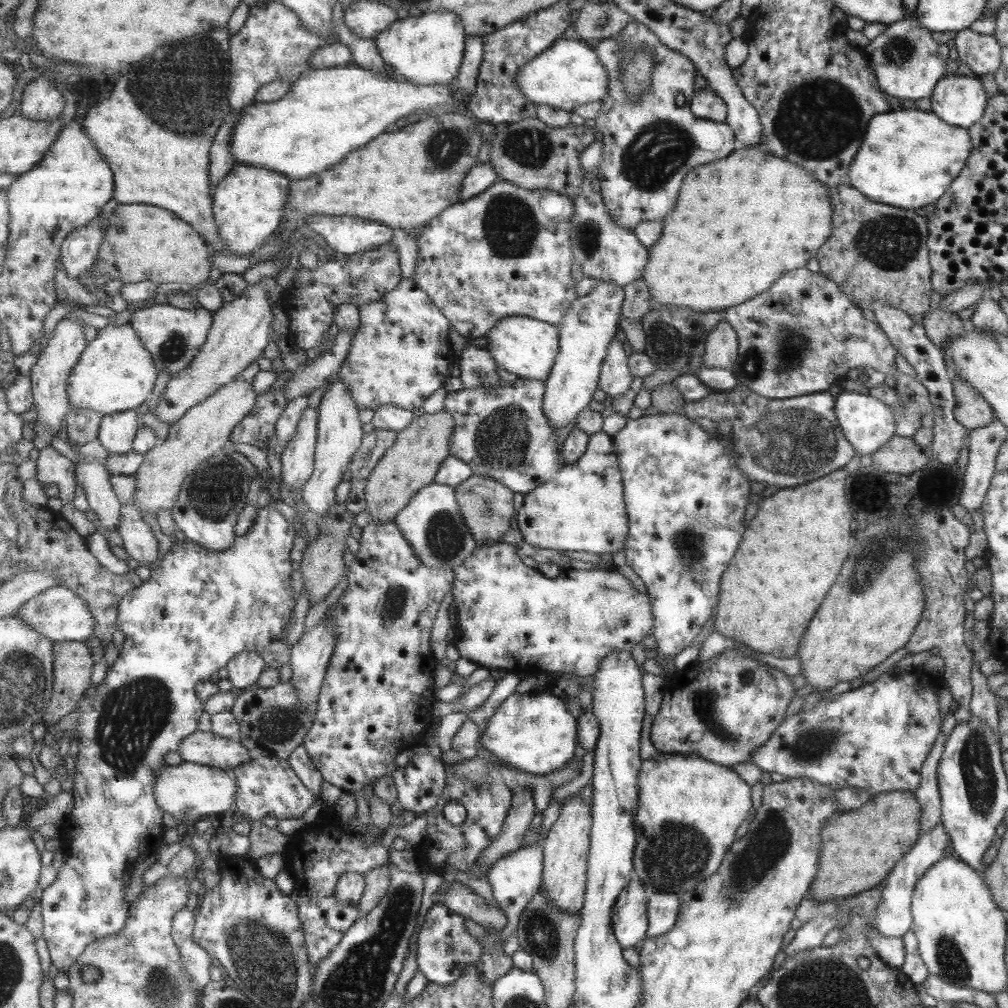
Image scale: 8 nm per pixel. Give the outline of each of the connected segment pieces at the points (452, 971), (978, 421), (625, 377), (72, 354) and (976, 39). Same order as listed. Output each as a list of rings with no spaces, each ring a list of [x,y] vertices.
[[[433,905],[425,919],[425,924],[419,929],[418,946],[416,948],[419,970],[429,980],[430,983],[438,984],[439,986],[447,986],[453,984],[457,979],[462,977],[464,968],[475,964],[482,959],[484,944],[475,936],[469,934],[467,930],[467,917],[453,912],[447,905]]]
[[[951,376],[952,393],[955,401],[953,416],[967,430],[987,426],[995,417],[992,407],[967,383],[963,383],[957,376]]]
[[[615,339],[600,374],[600,389],[613,399],[627,394],[633,384],[634,374],[628,360],[623,342]]]
[[[63,319],[56,326],[47,346],[38,355],[38,360],[31,368],[32,390],[34,393],[37,420],[48,425],[51,435],[61,430],[63,420],[71,412],[69,400],[69,377],[81,360],[84,350],[90,343],[85,336],[84,325],[79,320]]]
[[[968,28],[956,32],[954,47],[962,66],[968,66],[975,76],[994,75],[1000,68],[999,45],[995,35],[979,34]]]

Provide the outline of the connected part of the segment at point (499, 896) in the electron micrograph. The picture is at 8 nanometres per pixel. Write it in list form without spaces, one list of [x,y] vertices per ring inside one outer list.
[[[551,801],[543,811],[542,830],[545,832],[540,836],[540,841],[536,845],[522,847],[517,852],[509,856],[502,857],[488,872],[487,881],[489,882],[494,897],[498,904],[508,916],[508,925],[501,930],[501,942],[505,943],[507,936],[518,932],[520,927],[521,915],[533,897],[536,896],[544,880],[544,840],[548,837],[549,831],[559,818],[563,803]]]

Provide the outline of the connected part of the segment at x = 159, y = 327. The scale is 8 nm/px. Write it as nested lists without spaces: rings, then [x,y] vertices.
[[[166,302],[135,310],[129,323],[135,327],[144,347],[156,361],[158,379],[153,396],[146,402],[147,410],[155,414],[171,376],[187,369],[200,353],[201,347],[208,341],[208,334],[214,323],[214,311],[203,306],[195,310],[185,310]]]

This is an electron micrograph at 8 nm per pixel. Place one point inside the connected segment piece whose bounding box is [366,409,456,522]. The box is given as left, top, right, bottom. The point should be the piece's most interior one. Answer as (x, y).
(411, 464)

